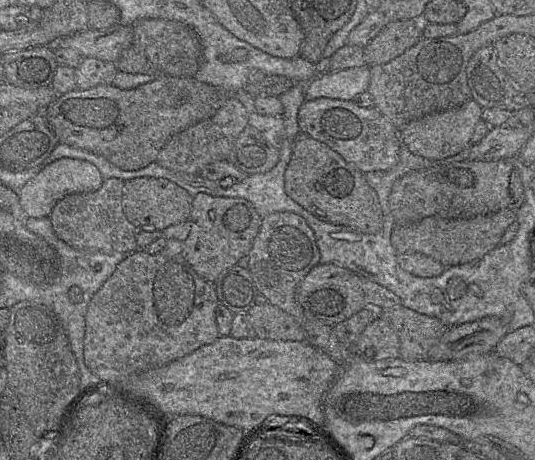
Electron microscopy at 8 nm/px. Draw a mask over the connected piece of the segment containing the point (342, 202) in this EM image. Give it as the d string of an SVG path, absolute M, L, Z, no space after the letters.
M300 132L295 138L291 159L284 174L287 195L318 219L332 224L355 228L366 234L376 234L383 228L384 216L376 191L368 184L365 174L326 144Z

